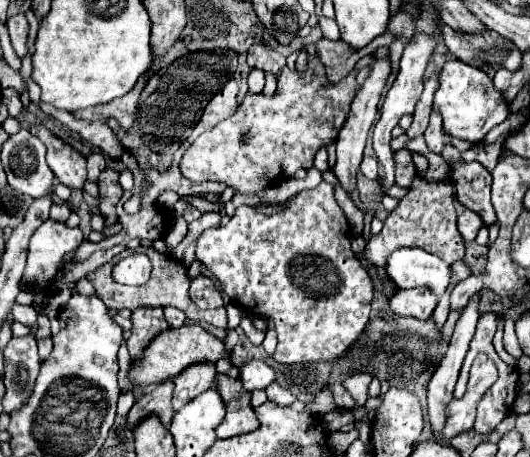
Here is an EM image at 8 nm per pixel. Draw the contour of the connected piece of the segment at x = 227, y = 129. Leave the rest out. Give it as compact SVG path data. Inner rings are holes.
M320 59L310 61L306 71L284 67L278 75L278 91L272 97L248 91L232 117L218 123L210 133L202 133L190 145L180 161L182 175L196 181L222 181L236 193L248 195L284 183L298 169L310 169L316 151L328 147L346 123L350 103L358 93L356 75L358 71L352 69L340 83L330 83Z

